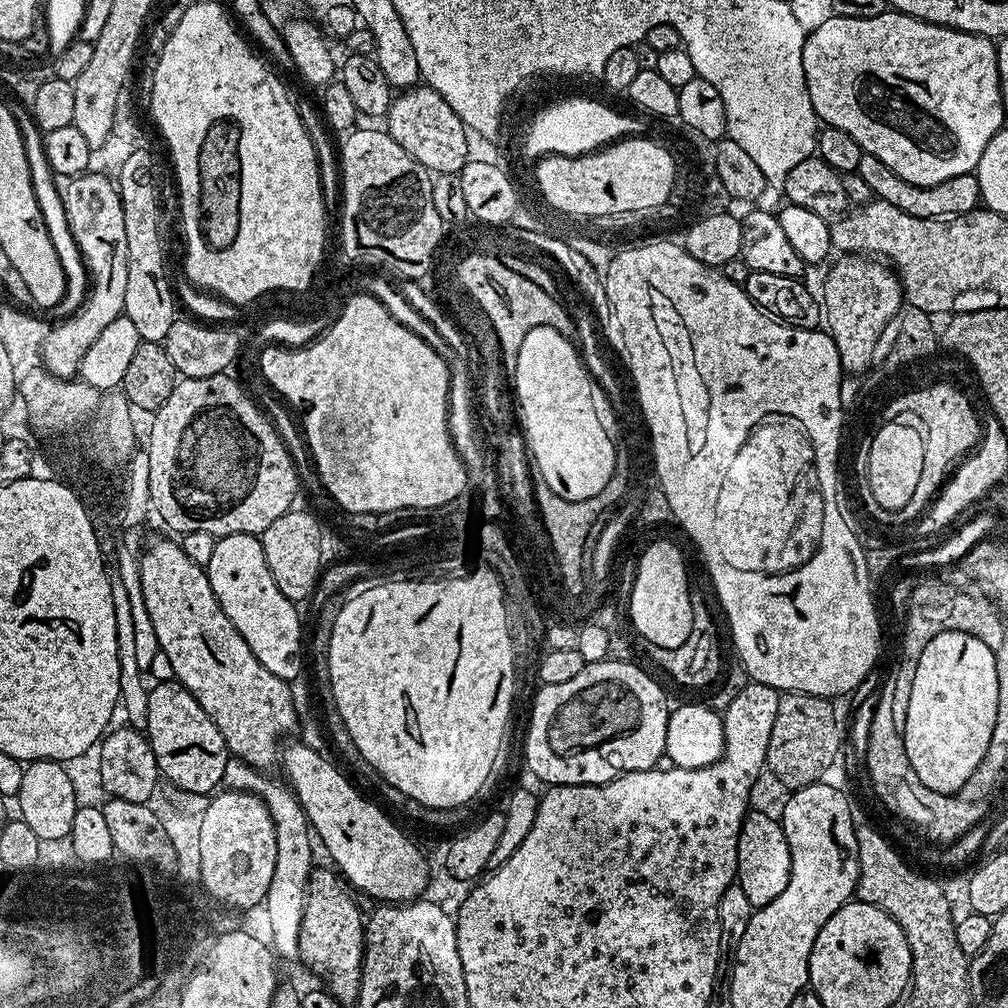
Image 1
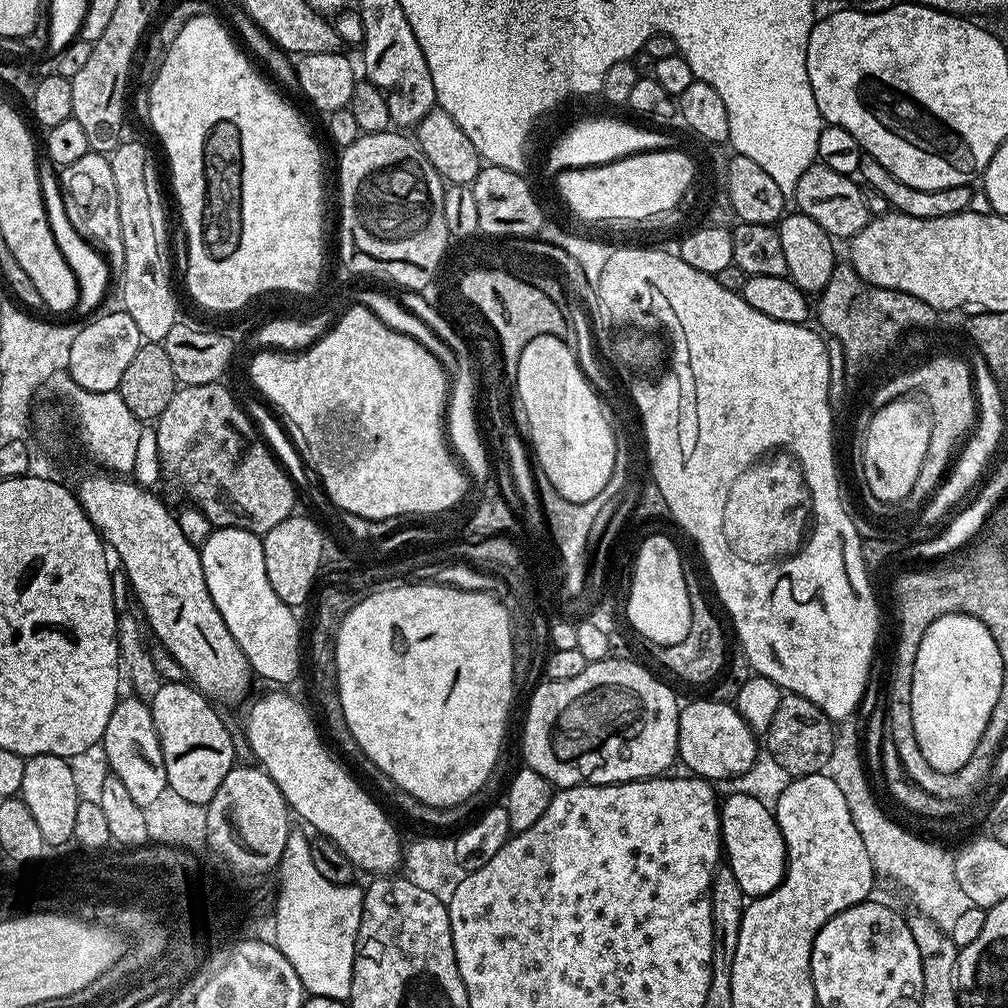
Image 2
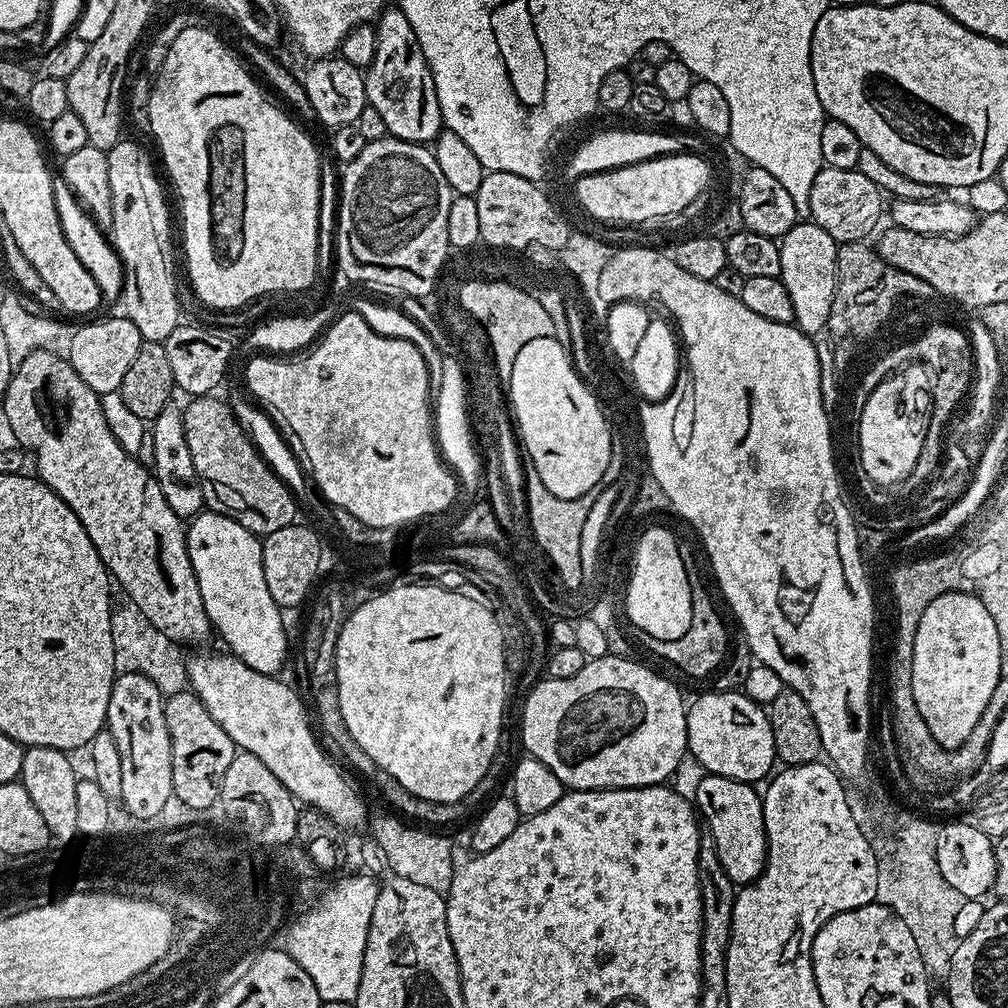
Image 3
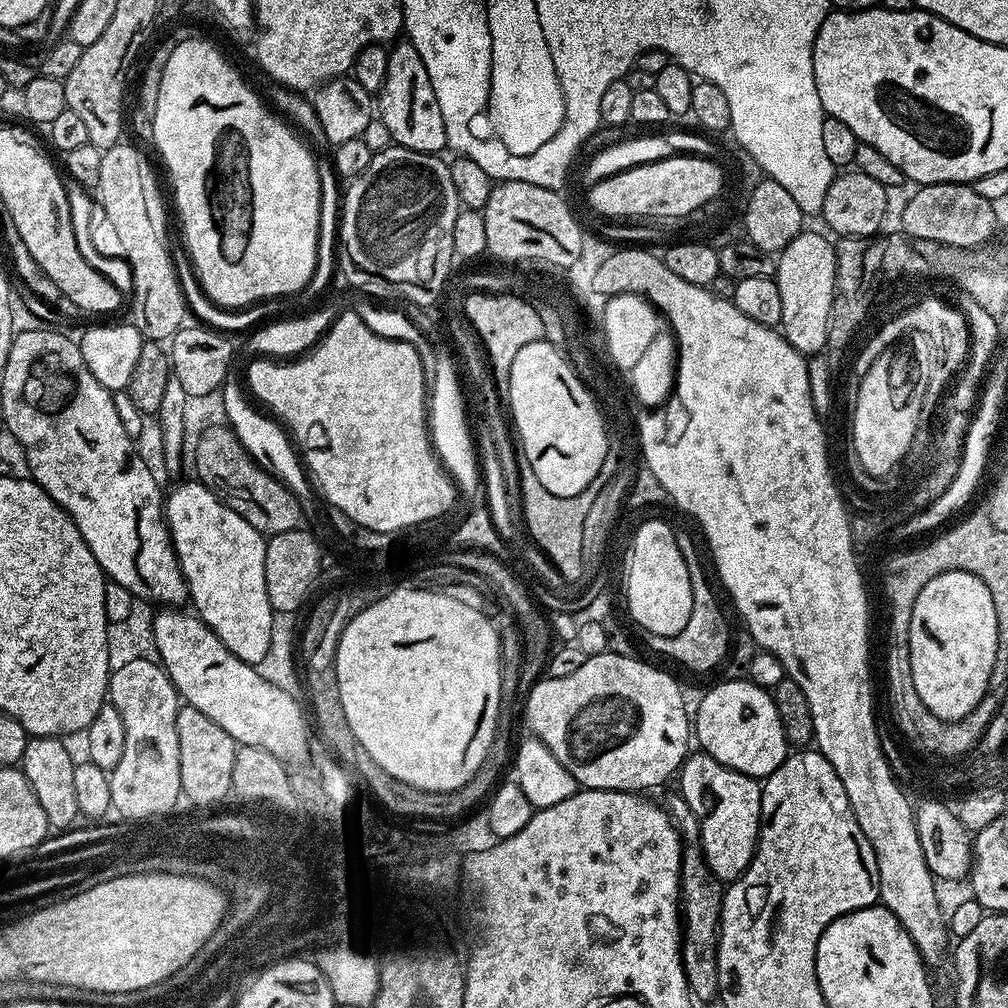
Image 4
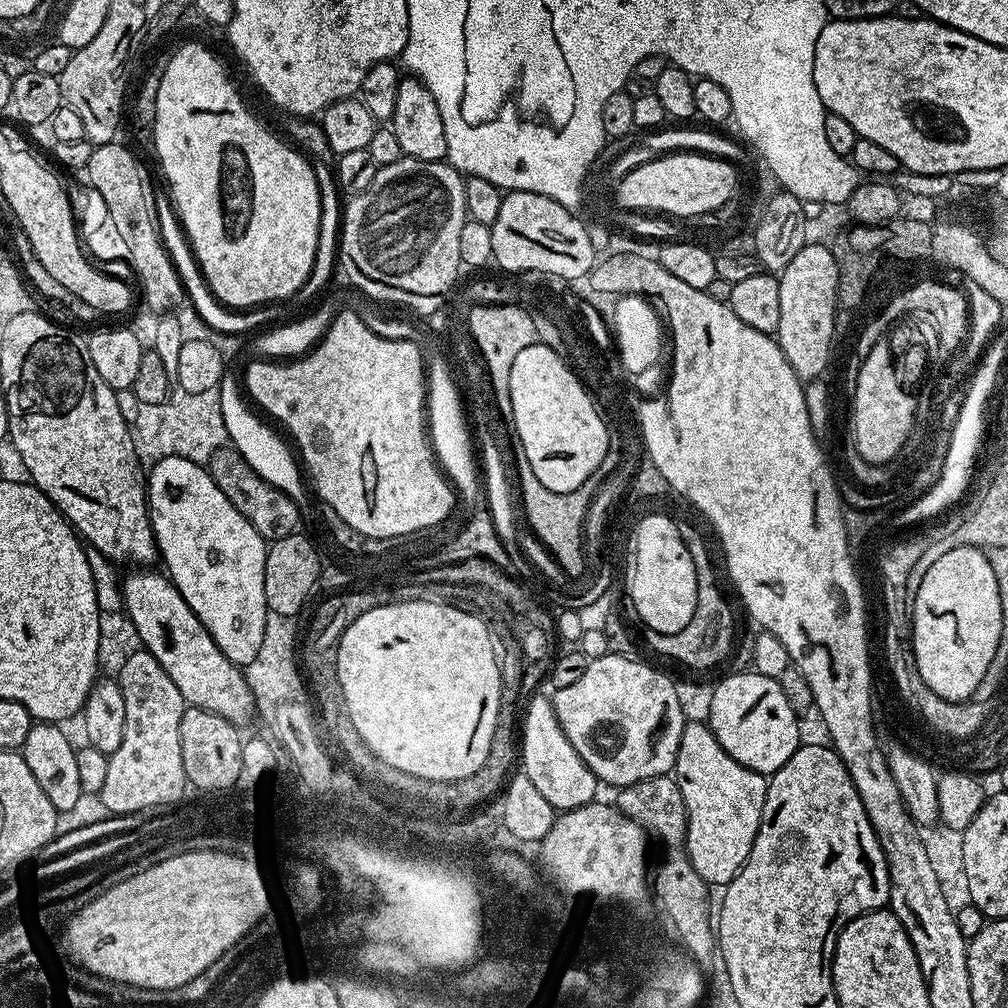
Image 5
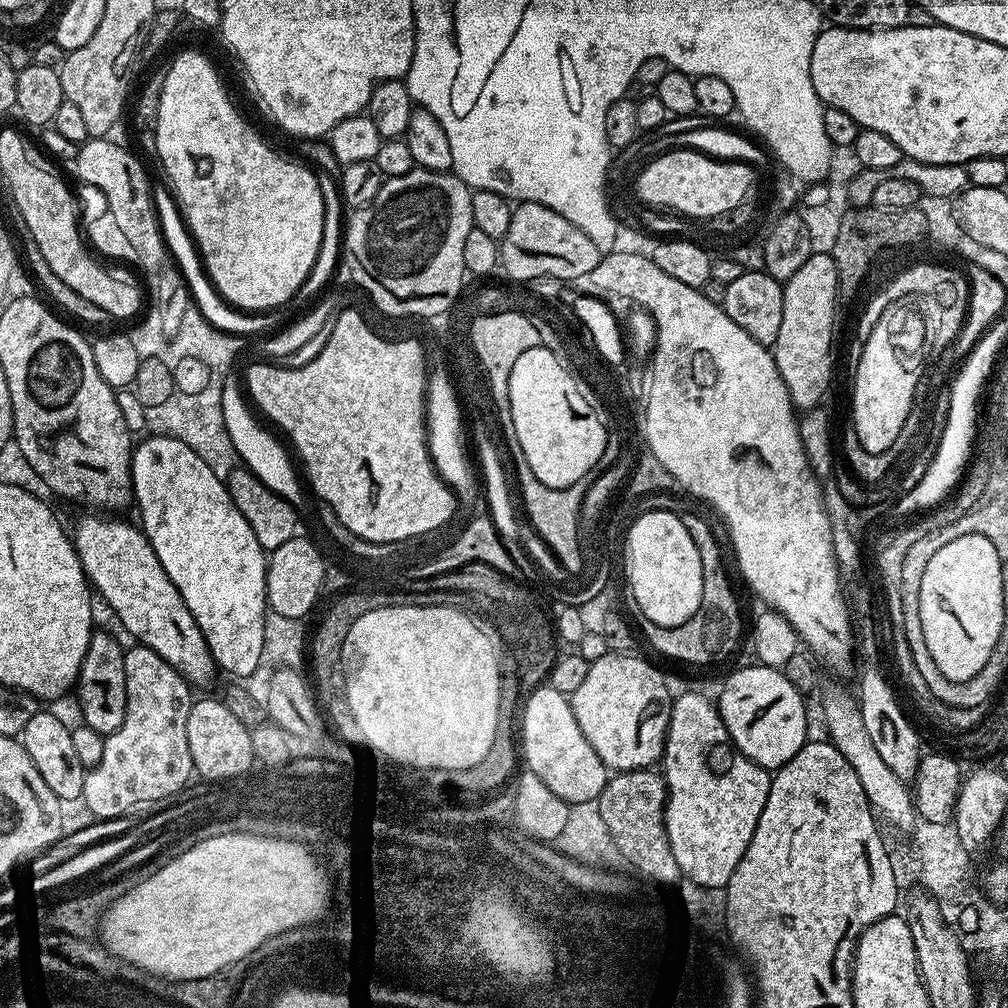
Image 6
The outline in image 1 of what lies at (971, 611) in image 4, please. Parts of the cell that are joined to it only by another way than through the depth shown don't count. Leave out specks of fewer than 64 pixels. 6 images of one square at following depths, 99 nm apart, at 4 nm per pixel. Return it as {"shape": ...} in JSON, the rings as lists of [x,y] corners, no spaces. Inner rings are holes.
{"shape":[[[943,632],[922,650],[918,666],[914,670],[914,682],[910,686],[910,706],[906,710],[906,722],[902,729],[906,757],[909,764],[928,791],[947,794],[959,793],[960,787],[978,769],[994,734],[994,718],[998,714],[998,670],[993,648],[986,646],[974,634]]]}

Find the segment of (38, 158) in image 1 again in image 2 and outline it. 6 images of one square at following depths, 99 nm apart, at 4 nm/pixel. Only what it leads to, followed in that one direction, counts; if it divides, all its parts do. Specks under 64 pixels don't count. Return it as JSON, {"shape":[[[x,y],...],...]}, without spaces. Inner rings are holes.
{"shape":[[[51,162],[40,164],[40,189],[42,190],[42,202],[46,206],[46,218],[54,234],[54,242],[58,242],[58,250],[62,250],[62,258],[66,258],[66,266],[74,270],[74,278],[78,282],[78,302],[75,311],[81,312],[84,318],[91,317],[108,292],[108,279],[110,279],[108,264],[104,260],[104,255],[90,241],[82,238],[78,230],[74,230],[70,217],[66,214],[66,202],[62,202],[57,165]]]}

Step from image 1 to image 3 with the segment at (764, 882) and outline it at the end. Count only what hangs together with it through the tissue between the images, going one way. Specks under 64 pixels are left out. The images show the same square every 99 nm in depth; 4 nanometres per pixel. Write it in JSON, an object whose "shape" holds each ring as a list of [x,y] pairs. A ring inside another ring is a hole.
{"shape":[[[701,775],[696,784],[694,804],[706,825],[707,835],[714,842],[718,862],[733,884],[753,884],[762,874],[768,843],[764,833],[764,801],[759,791],[750,784],[743,784],[734,778]]]}

